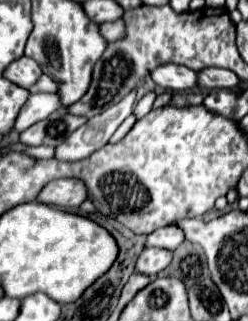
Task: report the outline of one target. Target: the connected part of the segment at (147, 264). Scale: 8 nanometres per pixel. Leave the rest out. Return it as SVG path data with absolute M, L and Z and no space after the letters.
M149 247L149 249L143 249L143 253L139 255L135 267L137 267L139 273L145 273L145 275L149 275L149 277L155 277L155 275L161 273L171 261L173 261L173 253L171 253L171 251Z

